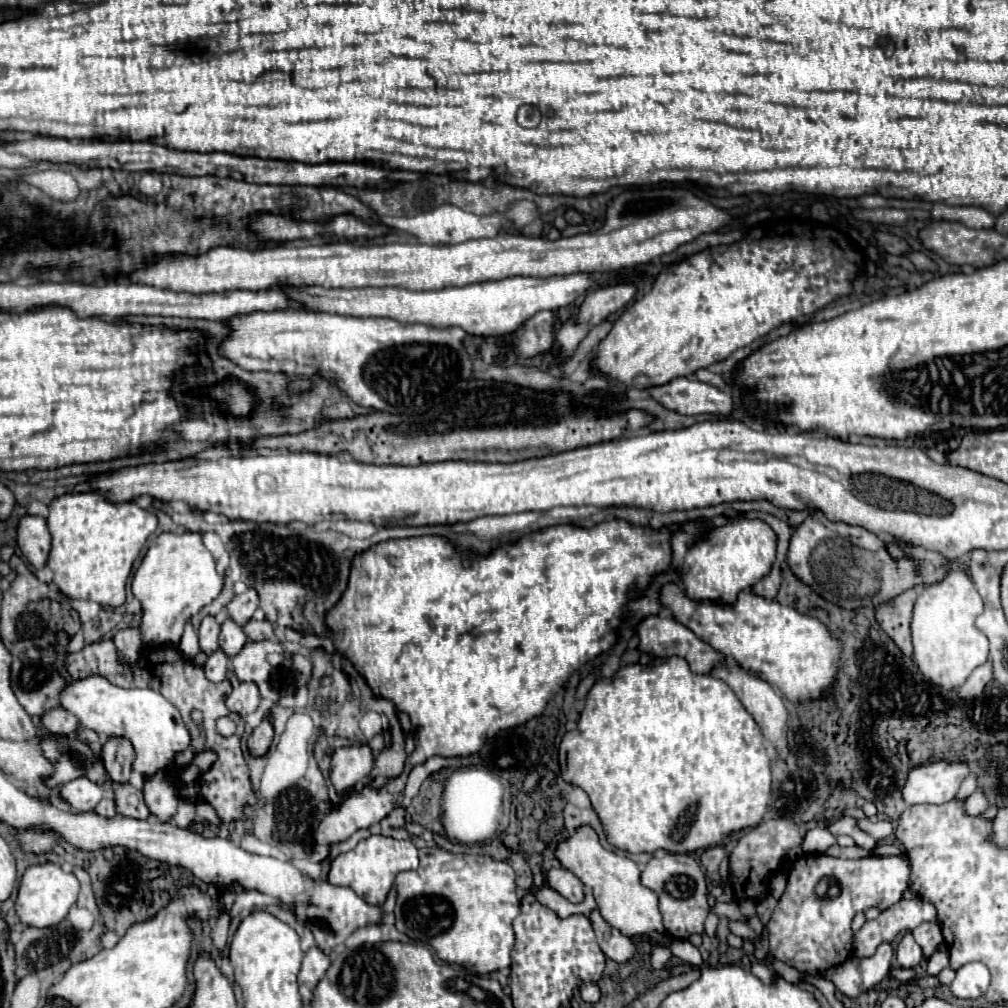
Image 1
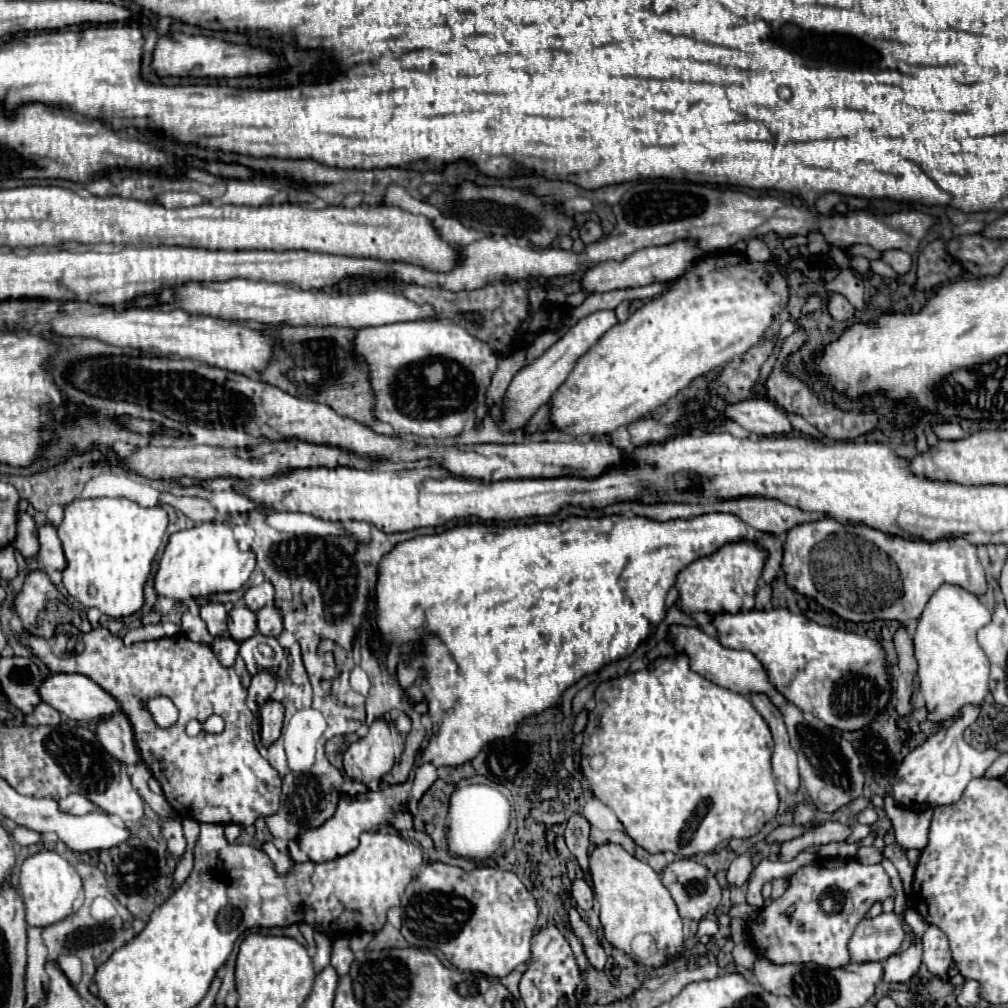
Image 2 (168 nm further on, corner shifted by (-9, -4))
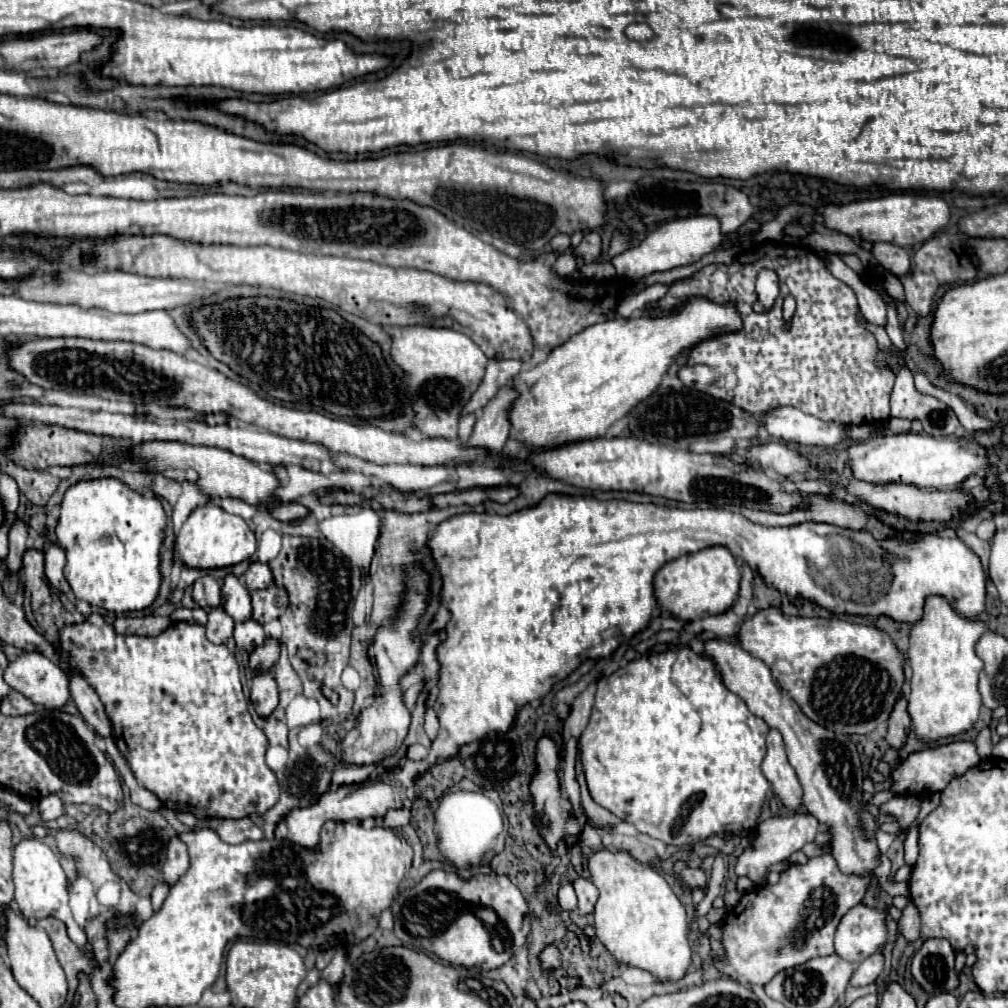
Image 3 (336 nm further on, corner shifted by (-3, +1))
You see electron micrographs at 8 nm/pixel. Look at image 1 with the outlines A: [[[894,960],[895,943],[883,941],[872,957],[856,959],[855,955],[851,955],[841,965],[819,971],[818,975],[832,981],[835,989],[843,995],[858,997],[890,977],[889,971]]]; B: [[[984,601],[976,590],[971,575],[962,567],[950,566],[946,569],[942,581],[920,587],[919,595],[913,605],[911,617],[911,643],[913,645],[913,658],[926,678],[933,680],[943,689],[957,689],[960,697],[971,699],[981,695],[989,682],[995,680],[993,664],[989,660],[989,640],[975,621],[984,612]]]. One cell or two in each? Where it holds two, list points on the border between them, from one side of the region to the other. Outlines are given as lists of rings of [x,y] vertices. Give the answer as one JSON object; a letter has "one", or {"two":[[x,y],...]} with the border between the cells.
{"A":"one","B":{"two":[[988,660],[980,664],[958,688]]}}

